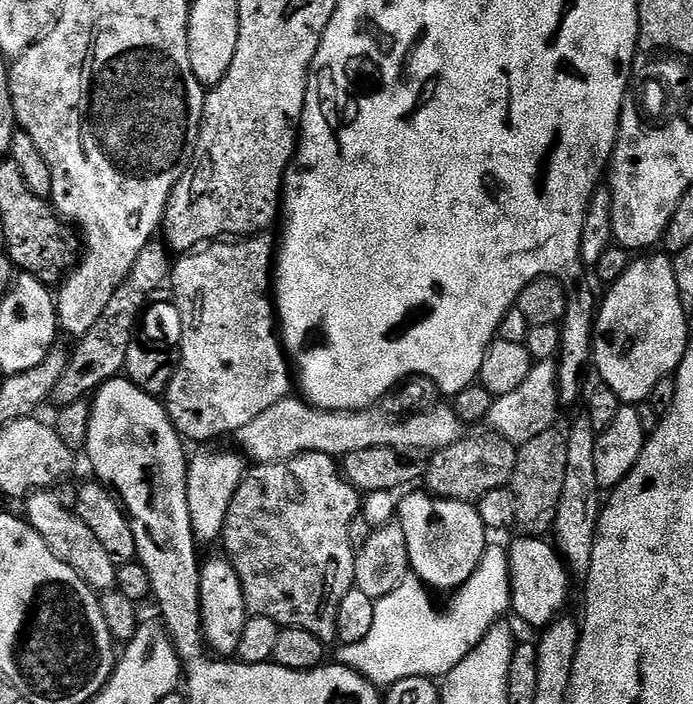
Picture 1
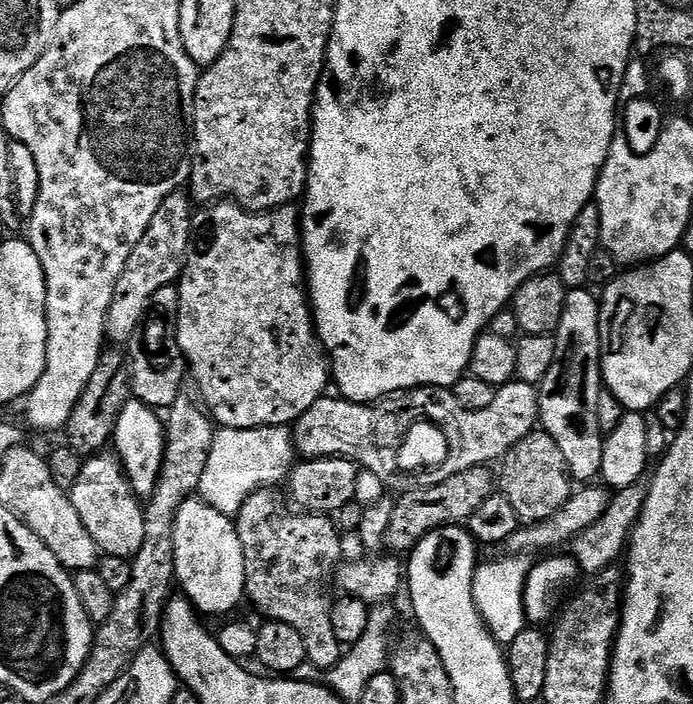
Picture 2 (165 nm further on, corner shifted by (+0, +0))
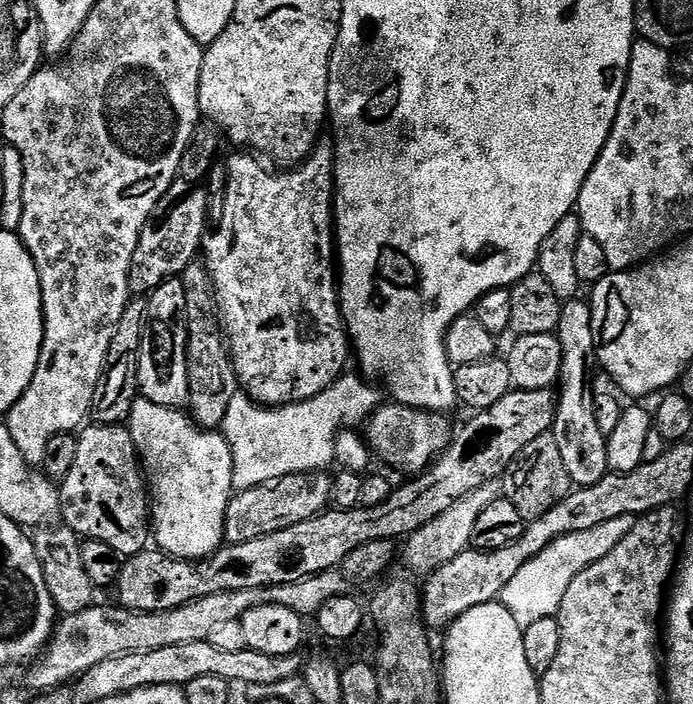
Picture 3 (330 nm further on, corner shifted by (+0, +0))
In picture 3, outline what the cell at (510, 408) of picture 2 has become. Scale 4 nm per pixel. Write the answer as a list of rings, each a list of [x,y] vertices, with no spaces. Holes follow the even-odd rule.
[[[395,402],[386,404],[377,407],[366,421],[368,448],[377,457],[380,455],[394,471],[401,472],[404,478],[423,475],[432,467],[436,457],[448,447],[450,431],[448,432],[447,422],[440,417],[440,414],[429,414],[424,410],[406,408],[403,404]]]

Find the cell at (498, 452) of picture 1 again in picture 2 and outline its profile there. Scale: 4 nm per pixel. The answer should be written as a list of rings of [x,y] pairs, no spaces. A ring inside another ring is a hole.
[[[484,466],[462,470],[454,474],[454,478],[446,478],[446,482],[438,482],[438,486],[426,486],[403,493],[393,506],[390,526],[384,536],[384,548],[392,554],[408,554],[424,536],[439,533],[449,526],[463,525],[470,514],[474,514],[474,510],[478,510],[478,506],[482,506],[482,502],[493,495],[494,476],[488,471]]]

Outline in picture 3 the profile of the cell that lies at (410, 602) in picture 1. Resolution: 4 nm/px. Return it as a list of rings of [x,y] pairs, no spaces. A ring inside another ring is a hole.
[[[634,516],[610,518],[610,522],[602,522],[602,526],[593,526],[590,530],[560,538],[558,542],[546,546],[538,558],[530,558],[530,562],[526,562],[526,566],[522,566],[522,570],[518,570],[510,582],[506,582],[506,590],[502,590],[500,595],[499,603],[507,619],[515,627],[517,624],[517,629],[523,630],[534,622],[555,617],[556,611],[562,606],[562,594],[566,594],[566,586],[570,586],[570,582],[574,582],[582,570],[594,566],[598,558],[606,558],[606,554],[610,554],[610,550],[614,550],[614,546],[618,546],[626,534],[630,534],[636,519]]]

